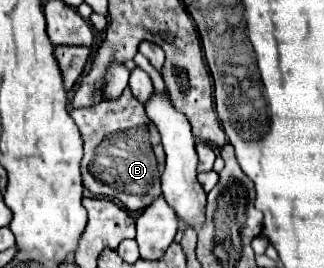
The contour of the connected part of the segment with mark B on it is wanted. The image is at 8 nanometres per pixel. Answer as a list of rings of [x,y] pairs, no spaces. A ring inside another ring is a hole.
[[[130,88],[122,92],[120,98],[110,102],[100,102],[96,106],[84,108],[84,110],[72,110],[70,116],[74,118],[82,140],[84,140],[84,158],[82,158],[82,180],[84,186],[94,196],[108,196],[118,198],[120,194],[130,194],[140,198],[140,210],[146,208],[156,196],[160,196],[160,168],[164,166],[164,152],[160,146],[160,134],[152,122],[148,122],[148,116],[144,114],[144,106],[132,96]]]

